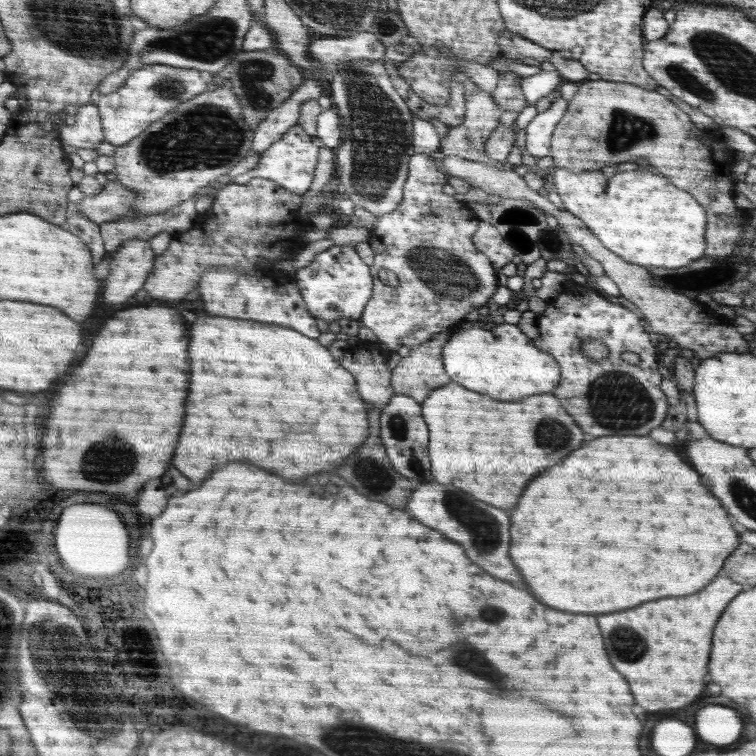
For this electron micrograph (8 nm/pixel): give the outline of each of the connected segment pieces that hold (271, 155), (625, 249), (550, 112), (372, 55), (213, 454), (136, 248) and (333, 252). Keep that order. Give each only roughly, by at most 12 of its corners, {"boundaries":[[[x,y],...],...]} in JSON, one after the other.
{"boundaries":[[[296,124],[233,182],[268,179],[305,194],[318,146]],[[558,168],[564,208],[608,250],[682,268],[704,208],[646,170]],[[557,98],[526,127],[526,153],[549,155],[567,100]],[[377,35],[314,39],[309,57],[319,66],[382,61]],[[192,326],[174,466],[286,480],[368,438],[354,376],[318,340]],[[146,239],[111,254],[106,304],[118,306],[145,286],[156,262]],[[332,245],[295,272],[309,313],[358,320],[372,275]]]}

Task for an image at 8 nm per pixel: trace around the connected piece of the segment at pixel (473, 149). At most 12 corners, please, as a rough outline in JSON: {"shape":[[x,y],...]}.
{"shape":[[479,88],[438,152],[504,168],[486,156],[500,110]]}

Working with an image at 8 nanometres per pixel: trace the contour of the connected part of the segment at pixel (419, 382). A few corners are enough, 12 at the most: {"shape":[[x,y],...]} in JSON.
{"shape":[[440,332],[412,348],[391,370],[395,394],[417,402],[448,384],[442,350],[452,334]]}

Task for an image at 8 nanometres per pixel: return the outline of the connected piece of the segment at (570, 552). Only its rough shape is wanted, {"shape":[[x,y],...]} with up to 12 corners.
{"shape":[[586,442],[530,482],[514,562],[606,614],[694,594],[738,534],[678,452]]}

